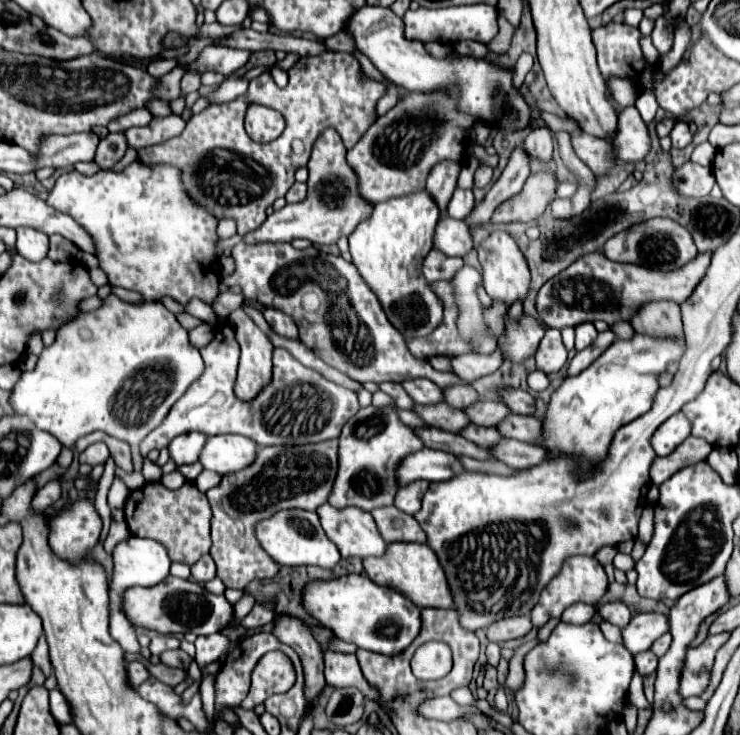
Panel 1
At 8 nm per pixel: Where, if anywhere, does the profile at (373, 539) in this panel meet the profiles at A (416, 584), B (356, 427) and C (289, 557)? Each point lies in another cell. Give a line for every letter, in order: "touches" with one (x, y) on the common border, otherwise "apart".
A: touches (376, 556)
B: touches (348, 507)
C: touches (328, 536)

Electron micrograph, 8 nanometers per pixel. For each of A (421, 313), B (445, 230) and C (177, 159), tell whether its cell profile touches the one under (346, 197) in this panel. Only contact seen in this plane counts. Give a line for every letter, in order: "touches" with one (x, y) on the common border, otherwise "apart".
A: touches (360, 221)
B: apart
C: touches (320, 133)

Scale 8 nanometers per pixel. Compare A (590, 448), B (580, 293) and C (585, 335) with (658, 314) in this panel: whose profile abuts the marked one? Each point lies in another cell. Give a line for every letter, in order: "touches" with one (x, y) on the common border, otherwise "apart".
A: touches (656, 336)
B: touches (654, 300)
C: apart

